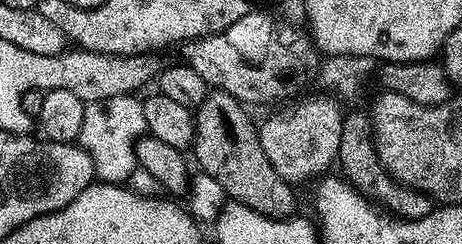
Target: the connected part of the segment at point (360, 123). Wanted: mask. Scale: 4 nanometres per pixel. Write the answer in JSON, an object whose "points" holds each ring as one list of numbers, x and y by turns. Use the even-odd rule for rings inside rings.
{"points":[[359,110,346,115,343,119,341,132,341,148,339,149,338,165,343,165,342,177,350,182,359,193,365,195,376,207,390,212,396,218,403,218,407,222,421,220,421,216,429,216,437,209,437,202,425,191,405,186,391,177,385,166,379,162,375,151,375,139,372,137,370,117]]}

